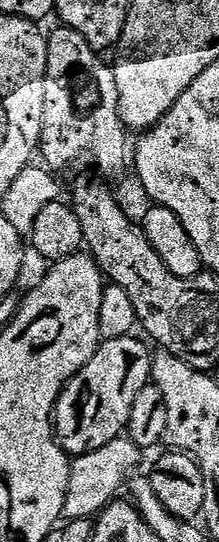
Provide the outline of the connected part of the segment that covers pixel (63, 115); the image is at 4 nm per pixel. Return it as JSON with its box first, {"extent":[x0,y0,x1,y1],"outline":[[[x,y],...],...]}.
{"extent":[40,27,132,179],"outline":[[[58,27],[58,30],[53,34],[49,34],[46,46],[48,47],[48,63],[46,64],[46,82],[44,83],[44,123],[42,124],[42,139],[40,142],[40,157],[43,157],[45,164],[51,170],[59,171],[58,169],[66,169],[69,165],[74,165],[77,161],[91,161],[95,165],[97,172],[103,178],[111,179],[110,177],[118,177],[125,171],[126,165],[128,169],[128,162],[132,157],[132,141],[128,136],[128,130],[124,122],[122,122],[122,112],[120,111],[120,91],[116,87],[116,75],[114,74],[114,65],[111,62],[106,62],[101,52],[94,49],[88,43],[88,39],[84,39],[84,35],[77,33],[75,29],[68,29],[65,27]]]}

